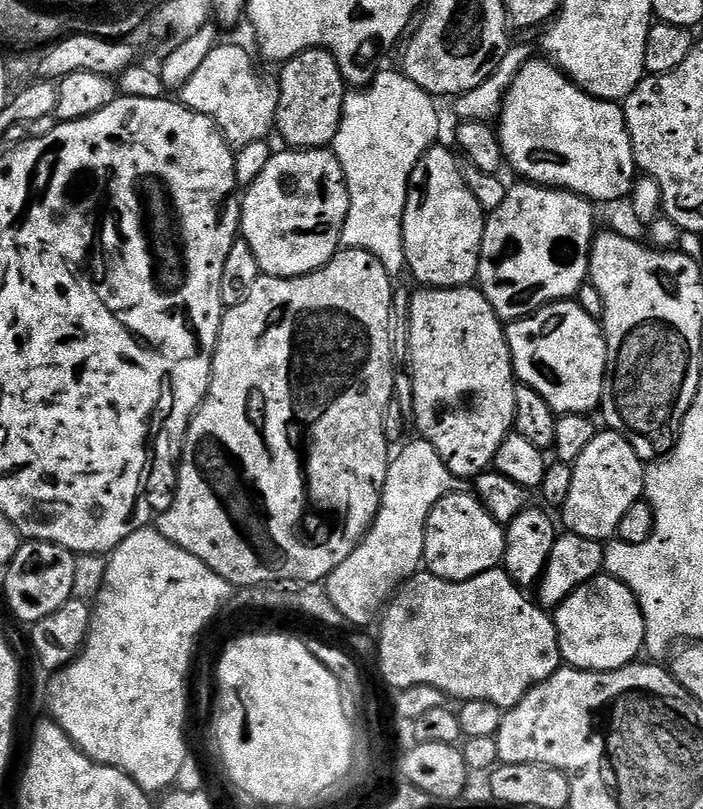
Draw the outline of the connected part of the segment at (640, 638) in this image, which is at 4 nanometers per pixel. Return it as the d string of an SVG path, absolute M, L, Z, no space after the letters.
M601 574L575 588L555 609L561 661L583 672L613 672L637 659L644 647L644 619L634 594L613 576Z

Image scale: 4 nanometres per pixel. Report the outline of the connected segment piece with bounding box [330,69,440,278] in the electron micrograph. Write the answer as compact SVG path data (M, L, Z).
M381 69L363 89L345 93L341 122L330 145L342 166L350 198L350 210L342 226L340 243L344 248L357 248L374 254L374 258L378 258L378 262L386 266L393 278L399 277L399 272L403 273L406 268L402 218L408 197L409 176L422 154L435 145L435 139L440 132L440 116L435 104L435 99L417 83L411 82L403 71Z

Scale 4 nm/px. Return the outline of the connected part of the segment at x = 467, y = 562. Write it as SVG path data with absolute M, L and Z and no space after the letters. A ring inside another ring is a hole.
M471 491L443 496L429 512L425 526L423 567L443 580L462 582L486 570L501 567L504 558L505 525L499 524Z

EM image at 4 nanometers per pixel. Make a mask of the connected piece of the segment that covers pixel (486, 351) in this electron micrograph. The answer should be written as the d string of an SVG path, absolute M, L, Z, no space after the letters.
M469 286L466 288L425 288L421 287L420 292L413 291L408 301L408 359L407 367L413 380L414 392L414 424L420 427L419 435L430 442L431 446L441 455L442 462L459 478L475 478L481 472L489 471L493 467L498 446L513 431L514 428L514 390L517 381L514 379L512 370L512 355L508 349L508 333L505 325L499 316L490 306L479 287Z

